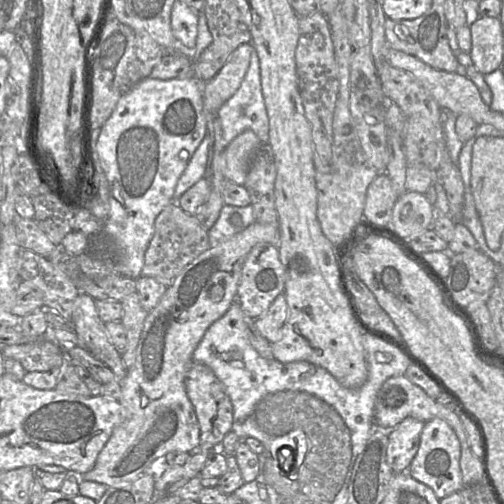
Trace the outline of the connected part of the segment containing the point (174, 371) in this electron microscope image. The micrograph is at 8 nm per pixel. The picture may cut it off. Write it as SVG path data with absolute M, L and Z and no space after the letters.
M256 221L232 237L202 252L167 286L159 303L147 312L136 348L135 362L121 381L119 401L125 408L125 419L114 429L98 454L94 467L85 474L78 475L79 479L108 487L124 485L145 474L156 459L164 457L167 453L191 453L200 447L200 427L185 387L187 372L194 363L193 353L210 325L221 318L236 301L243 263L250 250L259 244L278 245L279 239L278 226Z

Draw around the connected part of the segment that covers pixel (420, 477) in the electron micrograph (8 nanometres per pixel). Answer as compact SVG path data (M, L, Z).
M435 418L425 422L420 436L419 449L407 473L415 480L431 488L435 495L442 499L460 492L464 488L460 457L461 444L457 435L446 421Z

